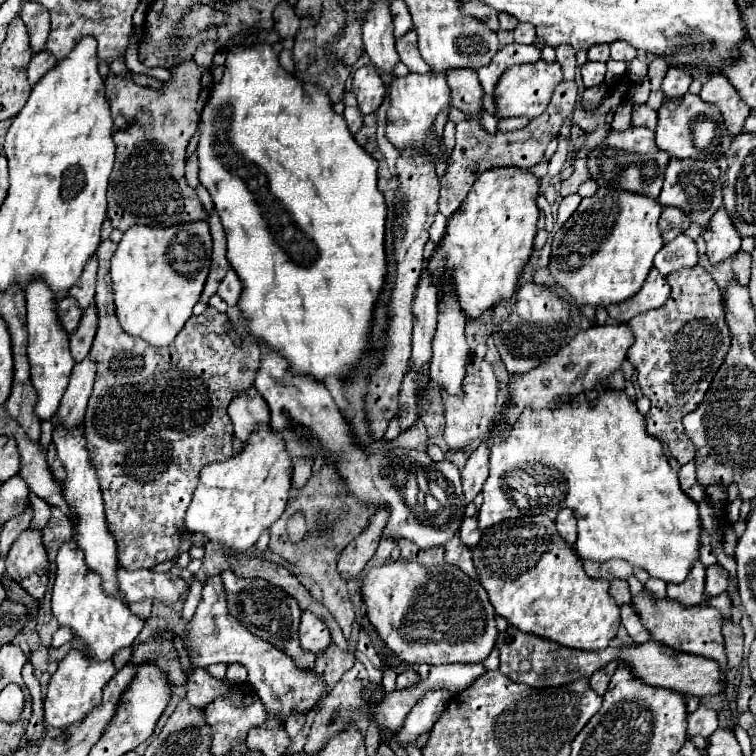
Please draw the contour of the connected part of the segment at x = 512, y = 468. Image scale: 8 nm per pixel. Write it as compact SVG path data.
M602 385L596 389L590 389L588 393L578 395L576 399L556 405L556 407L548 407L548 409L524 409L520 413L520 417L516 419L516 423L512 425L512 429L508 431L506 437L496 435L488 441L490 447L490 475L484 483L482 495L484 495L484 503L482 509L478 513L478 521L480 521L480 529L488 529L504 519L512 519L512 517L522 517L522 515L544 515L548 513L548 509L560 509L560 507L570 507L576 517L578 517L578 541L576 541L576 553L582 559L592 559L592 561L608 561L608 559L624 559L636 567L642 567L650 573L650 577L658 577L664 579L666 583L682 583L690 571L692 561L698 557L698 547L700 547L700 519L698 519L698 505L680 489L680 481L678 481L678 473L668 465L668 457L664 455L662 449L662 441L652 437L646 431L644 425L644 415L638 411L636 403L624 393L624 391L614 391L610 385Z

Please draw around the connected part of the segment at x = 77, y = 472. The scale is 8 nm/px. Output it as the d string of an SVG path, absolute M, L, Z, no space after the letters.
M80 423L80 429L76 429L76 433L54 433L52 441L58 449L58 457L64 463L64 469L68 471L68 479L64 481L64 495L66 495L66 501L76 517L74 539L86 555L86 565L102 577L104 591L108 595L118 597L120 591L116 585L116 541L106 525L106 515L104 515L102 493L98 487L96 469L92 465L92 459L90 459L86 441L84 441L84 423Z

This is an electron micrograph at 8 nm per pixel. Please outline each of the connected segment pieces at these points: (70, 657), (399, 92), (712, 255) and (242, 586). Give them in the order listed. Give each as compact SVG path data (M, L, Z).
M70 649L58 663L58 671L50 677L48 693L44 699L44 725L66 729L72 723L82 721L102 701L102 687L114 677L116 667L112 661L92 661L82 651Z
M408 73L406 77L392 77L388 81L390 91L390 107L388 107L388 123L386 123L386 137L398 149L406 149L406 145L414 147L416 151L430 153L432 161L438 161L442 155L442 143L432 135L432 123L436 115L450 107L450 89L446 85L446 77L436 77L434 73L420 75Z
M724 207L712 215L712 221L708 221L702 237L706 241L706 255L712 265L740 251L740 235L736 233L728 213L724 213Z
M224 571L222 579L224 579L226 593L228 593L230 613L250 633L262 637L264 641L276 645L280 651L288 653L288 657L292 657L296 665L300 665L300 669L314 669L316 655L306 655L306 651L300 647L300 641L298 641L298 625L300 625L302 611L296 599L292 599L286 591L282 591L280 587L264 579L244 579L244 577L236 577L232 571Z

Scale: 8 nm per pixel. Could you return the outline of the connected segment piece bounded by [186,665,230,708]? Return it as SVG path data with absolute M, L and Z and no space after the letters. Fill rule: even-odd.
M194 665L190 677L188 677L188 701L193 706L205 708L219 695L224 695L229 689L230 683L227 679L218 680L208 674L204 667Z

